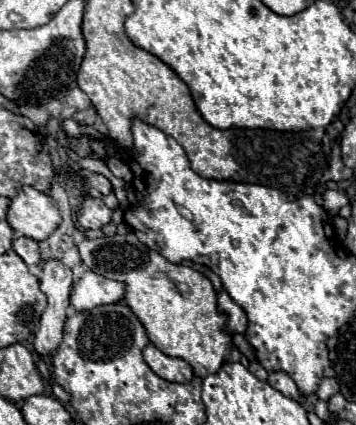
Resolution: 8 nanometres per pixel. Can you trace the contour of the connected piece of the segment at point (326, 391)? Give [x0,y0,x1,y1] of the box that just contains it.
[316,379,338,401]

